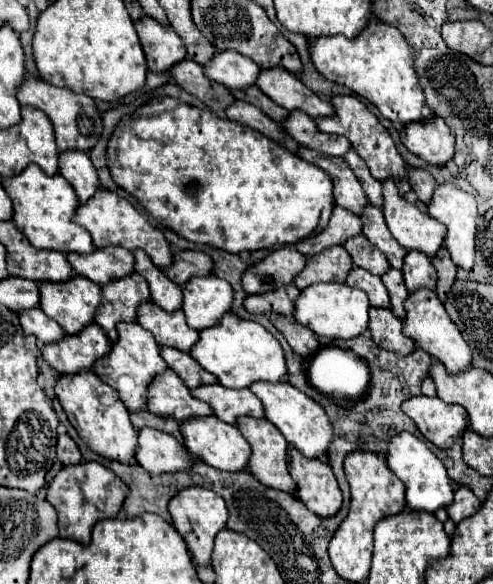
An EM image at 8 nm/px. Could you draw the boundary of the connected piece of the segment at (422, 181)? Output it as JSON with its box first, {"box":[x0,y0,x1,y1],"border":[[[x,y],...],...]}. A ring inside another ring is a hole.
{"box":[407,167,437,203],"border":[[[409,167],[407,171],[407,177],[409,177],[409,183],[411,183],[411,189],[415,191],[415,195],[419,197],[419,201],[423,203],[429,203],[431,197],[433,197],[433,189],[437,187],[433,175],[425,169],[419,169],[419,167]]]}

